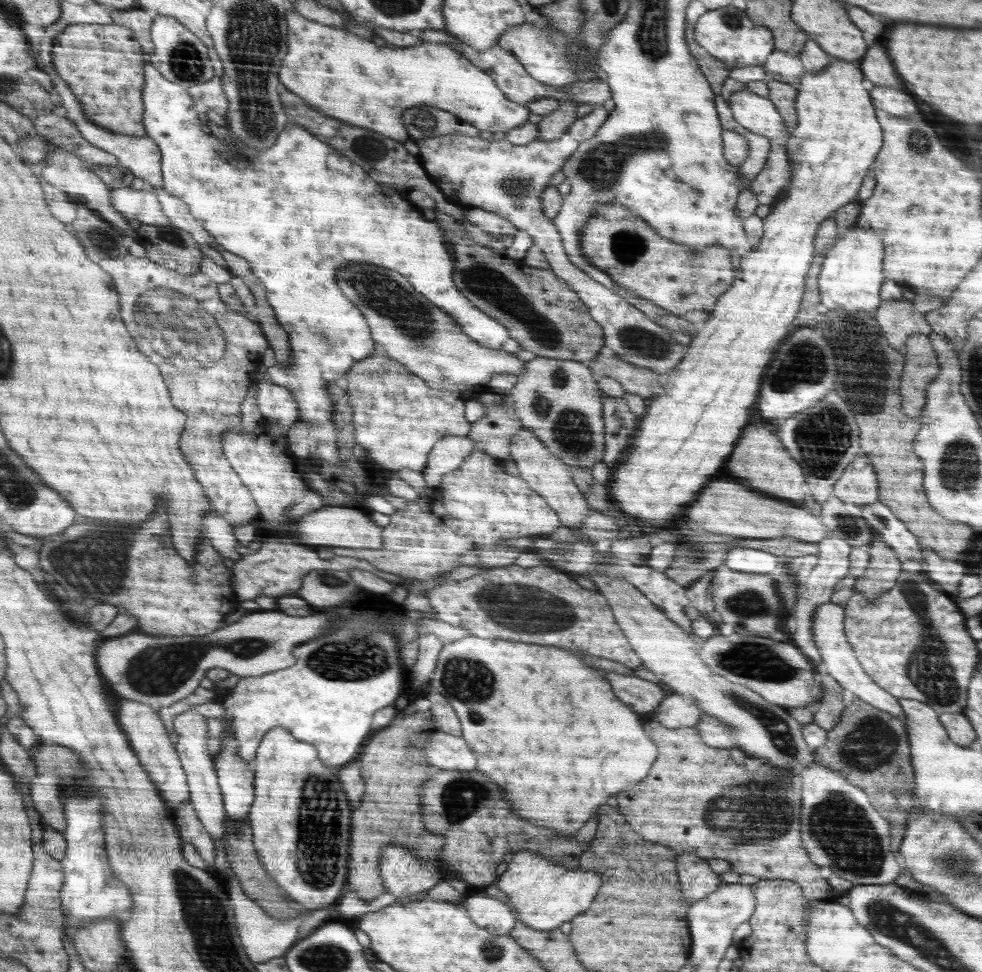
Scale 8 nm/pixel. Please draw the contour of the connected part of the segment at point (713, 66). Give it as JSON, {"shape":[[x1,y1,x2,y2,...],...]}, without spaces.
{"shape":[[688,24,688,29,686,30,687,44,690,46,691,54,698,60,699,67,703,70,708,83,711,84,712,91,716,92,716,95,721,94,722,87,726,79,729,78,730,71,695,42,694,29,694,26]]}

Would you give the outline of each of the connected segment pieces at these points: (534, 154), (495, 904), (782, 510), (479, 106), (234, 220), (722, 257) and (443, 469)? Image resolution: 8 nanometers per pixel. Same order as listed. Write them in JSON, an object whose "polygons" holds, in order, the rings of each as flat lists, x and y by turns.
{"polygons":[[[598,105,592,112,577,118,562,136,551,141,534,139,520,146,506,139,489,140,479,136,472,138,448,134,414,141,411,147,429,179,438,186,448,202,460,208,478,208,497,214,511,222,516,230,522,230,533,238,533,242,545,252,551,272,571,286,589,308,592,318,602,327,605,346,614,351,614,357,655,372,659,380,665,379,682,360,684,345,673,338,670,330,656,324,634,305,572,264,564,252,559,231,543,211,542,195,552,175,563,169,584,141,595,137,609,116,610,112]],[[479,892,476,895,468,893,464,898,464,904,472,922,488,928,494,934,509,934,515,925,516,914,510,906,490,897,486,892]],[[712,480,712,486,704,488,704,494,688,506,688,516,698,522,704,530,726,536,742,538,798,538,806,542,820,542,828,530,821,523,820,517,810,514,804,508,794,508,788,502,772,500,762,493,746,490,742,483,732,480]],[[288,5,286,19,289,27,287,57,279,71,279,81,286,89,321,113,338,118,350,126,372,130,386,138,410,145,410,136,404,127,402,113,413,106,430,104,455,114,459,120,474,126,479,131,490,133,519,129,528,123,530,107,508,99,498,84,486,71,480,70,466,58,456,46,426,42,402,48,380,48,375,43,354,33,309,21,294,7]],[[148,63,147,67,147,88,145,89,145,113,143,114,145,126,147,126,147,134,150,139,154,139,154,142,158,145,158,148,160,149,161,152,161,173,163,176,163,181,162,181,162,189,167,190,168,194,171,194,172,196,176,196,176,198,180,198,186,206,188,206,190,214,194,216,194,218,197,218,199,221,202,221,203,227,212,235,215,237,215,242,217,242,224,250,227,250,228,252,231,252,232,254,236,254,236,256,239,256,240,258,245,258,247,259,248,262,251,263,252,266,252,271,253,273,263,282,263,285,267,289,267,301,270,303,270,305,274,308,275,311,275,317,278,319,280,322,280,325,282,325,283,329,287,331,287,333,291,336,291,350,292,353,294,353,294,357,291,358,291,365,288,365,287,367,283,367,282,365,274,365,273,367,268,368,267,375,269,376,269,379,274,383,277,384,278,386,283,386,284,388,287,388,288,390,291,391,292,398,295,399,297,402,297,407,299,409,299,418,298,422,292,426,290,432,288,432,287,435,287,441,289,442,289,448,290,452,294,453,299,460,302,460,300,464,304,464,303,461,306,461,310,458,313,458,313,456,317,456,321,462,330,462,331,464,339,464,341,462,339,458,339,447,338,447,338,438,337,434,335,433,335,423,333,422,333,414,335,414,335,404,331,401,331,395,329,394,327,390,326,384,328,382,333,382,336,381,338,383,343,384,343,379,346,377,346,374,349,373,349,370,352,368,352,365,354,365,354,362,358,362,358,360,362,360,363,358,368,358,374,353,374,342,373,339,370,338,370,330,368,330,368,323,367,319,364,318,363,311,361,311,359,308,356,308,344,294,342,294,342,290,338,288,337,282,337,277,339,276,338,272,340,269,342,269,344,266,349,266,349,264,357,264,357,262,369,262,370,264,373,265,378,265,378,266,384,266,386,268,395,270,396,272,399,272,401,275,404,275,404,278,408,279,408,282,411,283,413,287,415,287,416,291,419,291,420,294,423,294,429,302,432,302,432,304,435,304,437,307,440,307,440,310,443,310,445,313,448,313,459,325,461,326,461,330,464,331,464,334,468,335,468,338,473,339,474,342,479,343,480,346,483,347,490,347,491,349,494,350,505,350,506,352,509,353,515,353,521,350,521,346,516,342,516,340,512,340,510,338,508,329,505,326,502,326,499,322,496,322,496,319,492,318,491,316,488,316,487,314,484,314,479,308,476,308,469,300,466,298,455,286,452,280,452,271,454,268,454,262,452,262,452,258,450,258,450,250,444,250,444,244,442,244,442,240,444,240,444,236,442,236,442,232,440,232,440,228,436,226,436,224,432,224,432,222,428,222,426,220,426,216,422,218,412,206,410,206,410,202,406,202,406,200,402,200,402,196,398,194,398,192,392,192,390,188,386,188,386,186,380,186,378,182,375,181,368,173,362,172,362,168,359,164,353,163,348,158,344,158,344,156,340,156,340,152,336,152,332,146,328,146,328,144,324,144,321,140,316,140,312,134,308,133,308,130,305,130,302,128,302,126,298,126,296,124,291,124,288,125,286,129,283,130,283,133,280,134,280,142,276,142,276,146,272,148,272,150,264,150,264,152,260,152,260,154,254,154,254,152,250,152,250,149,244,148,242,144,238,144,238,140,236,140,236,144,239,145,241,148,244,150,244,154,246,154,246,158,244,160,238,160,238,156,234,156,234,154,230,154,230,149,228,148,228,145,224,142,218,139,214,134,206,134,202,131,201,124,202,122,200,121,200,118,198,117,200,113,200,108,202,109,211,109,216,111,218,114,222,114,222,116,225,116,227,118,227,110,228,110,228,100,226,99,225,93,223,92,223,84,221,81,221,78,219,76,214,76,212,80,208,80,204,82,202,85,191,85,191,86,186,86,181,83,174,83,166,80,166,78,162,77,162,74,152,66,152,64]],[[618,205,601,206,599,213,587,222,582,232,582,251,587,257,587,262,591,262,592,266,600,270,607,271,616,284,625,290,638,294,644,300,651,300,663,310,685,318,697,326,711,318,720,296,731,288,735,280,735,272,732,270,728,258,729,252,725,246,712,245,711,248,698,250,660,238,651,224,644,222,643,218,626,207]],[[452,435,452,438,444,438,444,442,440,442,436,450,432,450,432,466,428,466,428,470,421,472,424,474,426,486,438,486,442,476,456,470,473,448,473,442,468,436]]]}

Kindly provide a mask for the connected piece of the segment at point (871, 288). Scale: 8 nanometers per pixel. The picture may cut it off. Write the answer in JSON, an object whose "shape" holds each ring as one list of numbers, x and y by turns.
{"shape":[[852,226,842,238,836,240,834,248,824,258,820,276,818,276,818,290,822,304,830,308,848,310,850,313,874,314,880,306,880,284,882,284,882,258,884,258,884,244,880,242,874,230,862,230,860,226]]}

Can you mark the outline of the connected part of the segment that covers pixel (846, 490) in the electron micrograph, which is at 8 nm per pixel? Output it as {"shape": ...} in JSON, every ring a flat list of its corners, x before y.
{"shape":[[872,466,845,468,840,480,834,483,832,494,842,502,851,502,859,507,878,501,878,495,877,472]]}

